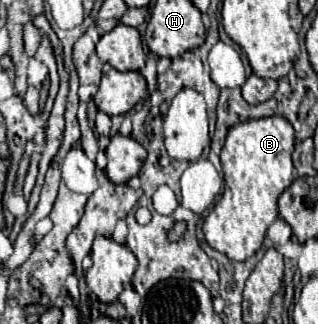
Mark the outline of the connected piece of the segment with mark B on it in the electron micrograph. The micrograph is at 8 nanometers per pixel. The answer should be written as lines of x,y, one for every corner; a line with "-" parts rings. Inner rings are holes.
284,116
250,118
228,130
220,154
224,192
202,226
206,242
214,250
242,262
262,246
268,226
278,218
278,196
294,180
292,152
294,128

